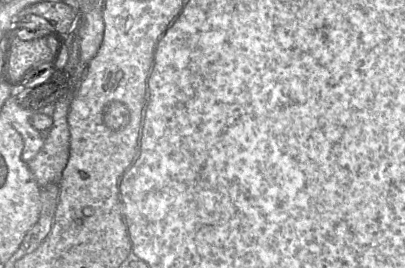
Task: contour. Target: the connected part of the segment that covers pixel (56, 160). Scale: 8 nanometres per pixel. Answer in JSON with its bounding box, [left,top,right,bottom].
[28,92,72,187]

